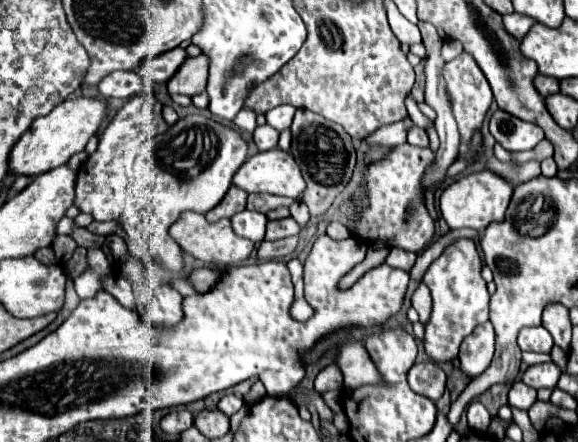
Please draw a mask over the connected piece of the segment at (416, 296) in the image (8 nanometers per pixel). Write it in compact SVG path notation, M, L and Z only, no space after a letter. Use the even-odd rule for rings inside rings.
M420 284L416 288L416 292L412 294L412 306L416 308L418 316L420 316L420 324L426 324L430 320L430 310L432 310L432 298L430 298L430 290Z

